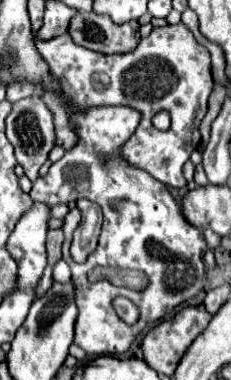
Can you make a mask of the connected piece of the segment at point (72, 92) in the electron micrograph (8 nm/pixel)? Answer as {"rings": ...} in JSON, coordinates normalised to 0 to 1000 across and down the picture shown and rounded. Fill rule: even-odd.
{"rings":[[[723,63],[662,74],[636,100],[610,100],[602,121],[550,142],[420,142],[359,121],[333,121],[299,89],[177,105],[143,95],[152,126],[212,174],[212,195],[255,213],[260,234],[190,239],[195,274],[229,300],[242,382],[303,395],[338,358],[299,329],[299,295],[277,268],[303,263],[333,289],[424,279],[584,279],[619,295],[610,326],[584,353],[524,389],[524,411],[558,437],[628,447],[671,474],[740,495],[792,495],[792,432],[827,400],[870,379],[861,326],[896,295],[896,258],[922,232],[905,137],[844,105],[827,79],[775,63]],[[723,289],[749,337],[680,342],[654,311]]]}

